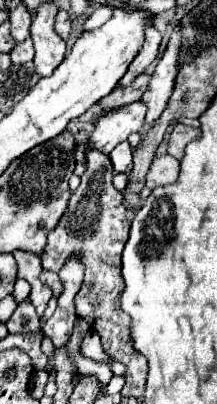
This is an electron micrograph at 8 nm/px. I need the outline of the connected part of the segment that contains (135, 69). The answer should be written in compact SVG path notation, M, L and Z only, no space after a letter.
M148 26L144 46L142 46L140 54L134 58L134 62L128 66L128 72L122 76L120 84L130 86L132 80L136 80L136 76L140 76L154 62L154 58L158 56L158 48L160 48L160 32L154 30L154 26Z

